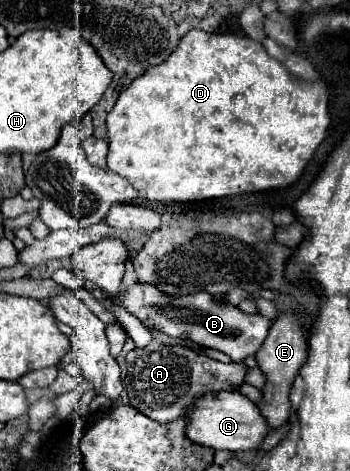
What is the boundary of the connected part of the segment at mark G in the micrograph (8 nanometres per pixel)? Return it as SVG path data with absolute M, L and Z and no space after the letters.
M222 391L208 393L194 401L194 409L186 417L188 427L186 435L204 447L212 449L228 449L228 451L256 451L262 447L262 441L270 433L270 425L266 417L262 417L260 409L240 391Z

